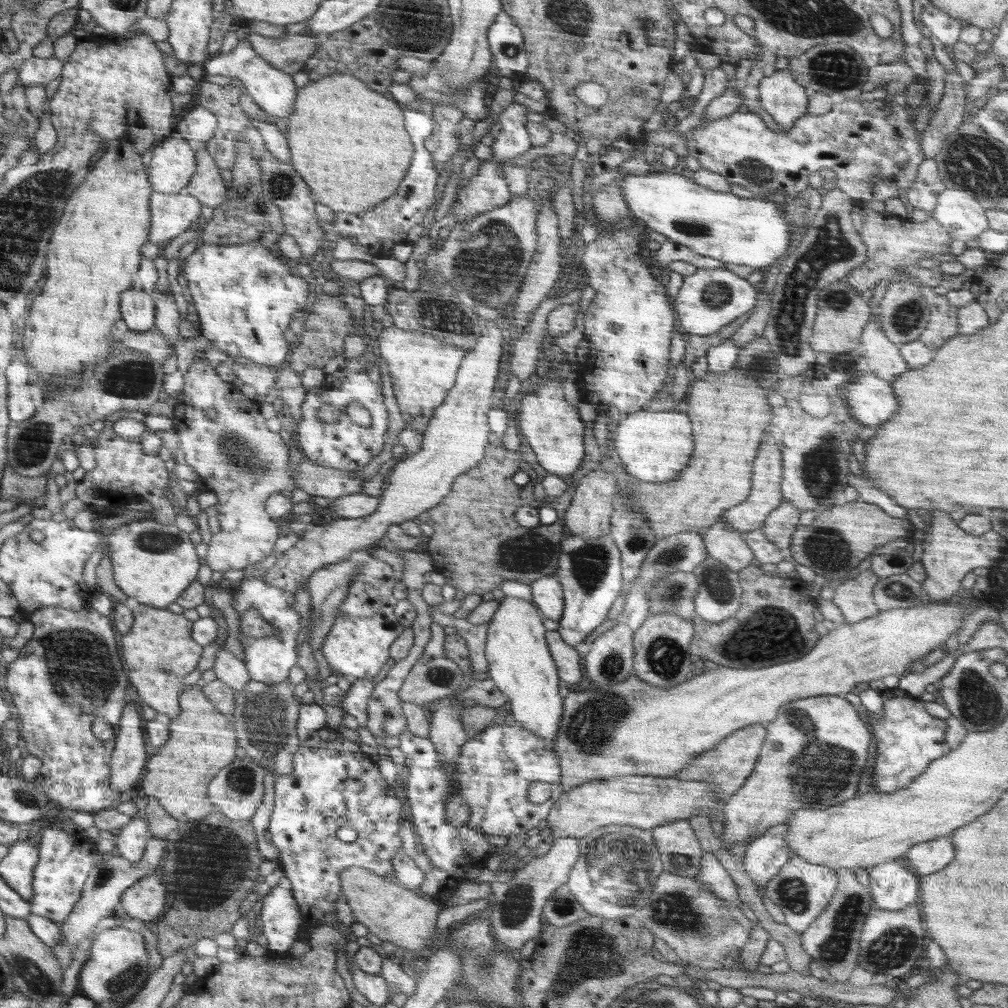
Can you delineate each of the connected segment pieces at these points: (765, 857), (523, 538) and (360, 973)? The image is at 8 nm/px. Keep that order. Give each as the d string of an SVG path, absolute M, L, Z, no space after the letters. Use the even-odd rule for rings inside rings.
M766 834L746 846L744 870L752 882L766 886L792 857L782 835Z
M580 401L578 408L580 416L584 416L584 423L588 424L588 460L581 464L580 472L574 472L569 477L567 494L545 501L545 505L557 512L558 520L555 523L540 523L534 528L520 524L520 508L543 504L536 499L536 484L542 478L528 462L522 462L520 451L506 450L500 443L488 445L484 459L471 471L460 475L446 498L430 509L432 524L437 533L429 542L428 551L434 570L443 574L446 584L456 589L454 599L463 600L468 594L486 598L491 590L504 581L516 580L531 585L545 576L555 575L560 564L561 541L570 533L567 510L575 499L574 490L583 477L598 470L604 458L593 432L596 408L583 401ZM520 471L529 476L529 482L524 486L513 482L514 475Z
M351 953L348 968L352 974L355 987L364 995L367 1000L376 1006L384 1007L391 1000L391 985L378 974L364 972L355 962L356 953Z

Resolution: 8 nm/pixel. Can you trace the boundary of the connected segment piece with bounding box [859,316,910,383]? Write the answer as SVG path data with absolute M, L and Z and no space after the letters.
M875 316L870 318L862 332L859 360L865 370L891 383L910 370L899 352L899 347L885 336L881 326L876 323Z

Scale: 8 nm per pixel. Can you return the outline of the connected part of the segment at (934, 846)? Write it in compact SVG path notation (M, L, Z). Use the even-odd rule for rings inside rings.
M938 838L929 842L916 844L902 856L908 868L922 877L928 877L942 870L954 858L954 846L950 838Z

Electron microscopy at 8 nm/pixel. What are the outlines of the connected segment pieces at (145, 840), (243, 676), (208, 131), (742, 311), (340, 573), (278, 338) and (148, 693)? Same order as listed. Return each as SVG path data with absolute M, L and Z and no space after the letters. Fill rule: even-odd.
M136 816L122 829L115 841L120 854L138 864L137 862L142 861L145 857L148 846L154 838L155 835L151 832L149 822Z
M222 645L216 652L214 666L218 678L225 680L236 691L241 691L251 679L244 660Z
M196 106L179 124L178 134L189 141L209 143L219 128L219 118L205 106Z
M714 268L714 270L710 269L702 269L695 272L694 276L690 275L683 278L682 286L678 291L678 294L675 298L675 307L676 314L679 316L680 326L682 327L683 332L689 333L690 335L695 334L697 336L707 336L707 335L715 335L716 332L721 331L724 327L730 326L737 319L742 318L742 316L746 315L748 311L751 312L752 309L757 307L757 301L760 300L760 291L761 285L752 284L752 280L744 280L744 276L736 276L736 272L732 272L728 270L728 268Z
M362 549L360 552L356 552L356 558L350 558L343 561L340 560L337 563L329 564L326 567L319 568L318 571L315 571L314 574L311 575L311 578L307 582L307 587L310 590L313 609L312 614L316 617L314 629L312 630L312 641L310 641L313 652L321 648L325 636L333 627L334 619L338 616L338 606L343 603L347 588L356 576L358 568L360 568L360 565L363 562L366 562L371 558L371 554L369 554L366 549Z
M245 242L244 244L234 244L232 246L202 244L187 260L184 261L182 267L182 280L186 288L191 291L195 302L195 308L201 318L201 330L206 339L209 339L211 343L214 343L219 350L226 352L231 357L242 359L246 363L257 363L274 368L280 368L282 366L282 362L286 361L286 354L288 354L288 344L284 342L282 332L284 332L286 328L290 330L288 322L292 320L294 310L298 310L298 308L306 302L306 296L309 296L309 292L306 292L306 290L310 290L309 284L306 284L305 278L300 278L300 275L292 276L292 274L290 274L288 266L282 262L282 258L274 258L274 256L270 254L270 250L266 250L266 246L259 244L258 242Z
M136 603L134 610L135 625L132 632L124 636L124 658L130 668L132 684L138 688L136 693L140 701L177 719L183 714L181 696L188 687L185 678L200 666L204 645L192 638L194 622L183 614Z

